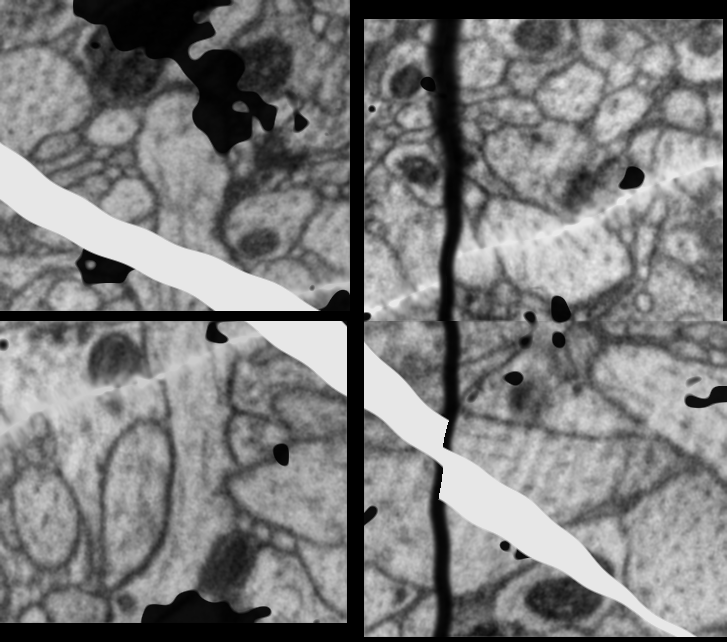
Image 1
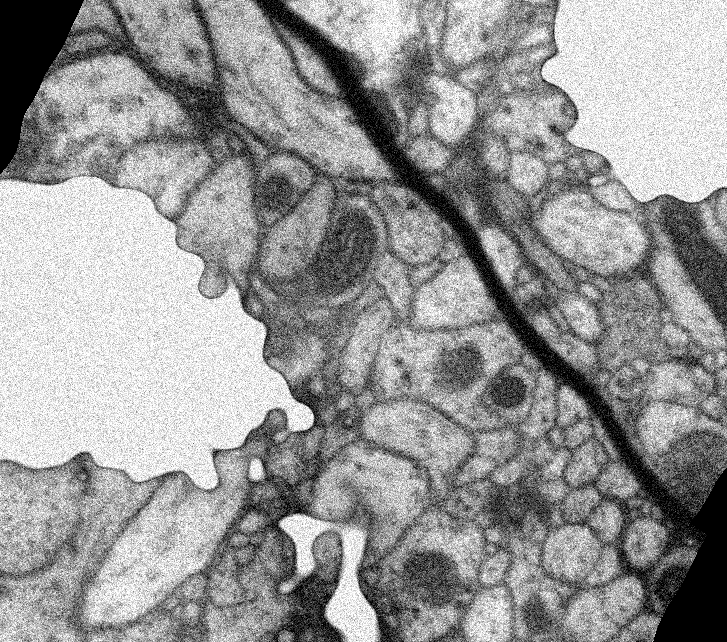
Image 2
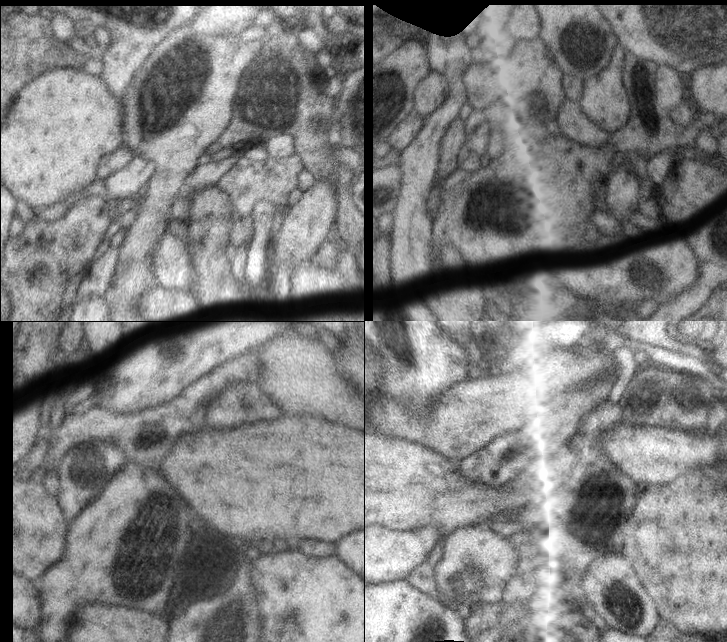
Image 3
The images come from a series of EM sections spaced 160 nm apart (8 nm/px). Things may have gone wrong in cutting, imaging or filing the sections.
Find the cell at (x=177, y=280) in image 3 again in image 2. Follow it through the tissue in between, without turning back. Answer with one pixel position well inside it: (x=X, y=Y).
(x=527, y=172)

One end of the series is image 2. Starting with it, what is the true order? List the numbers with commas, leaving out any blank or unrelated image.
2, 1, 3

